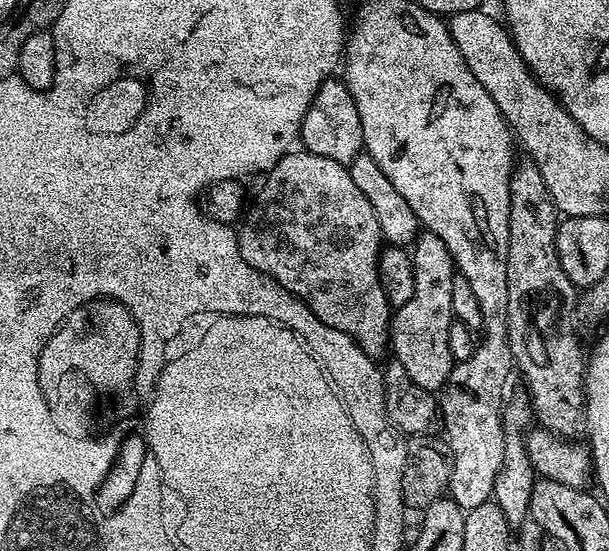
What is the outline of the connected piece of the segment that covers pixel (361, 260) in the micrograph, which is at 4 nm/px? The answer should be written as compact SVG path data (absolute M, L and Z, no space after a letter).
M289 150L282 160L268 169L269 177L251 207L244 213L237 232L237 250L254 272L267 274L291 296L300 298L319 318L335 330L346 332L356 344L374 358L381 358L391 344L391 305L379 282L377 258L383 241L371 202L363 198L351 179L348 167L331 158L306 150Z

